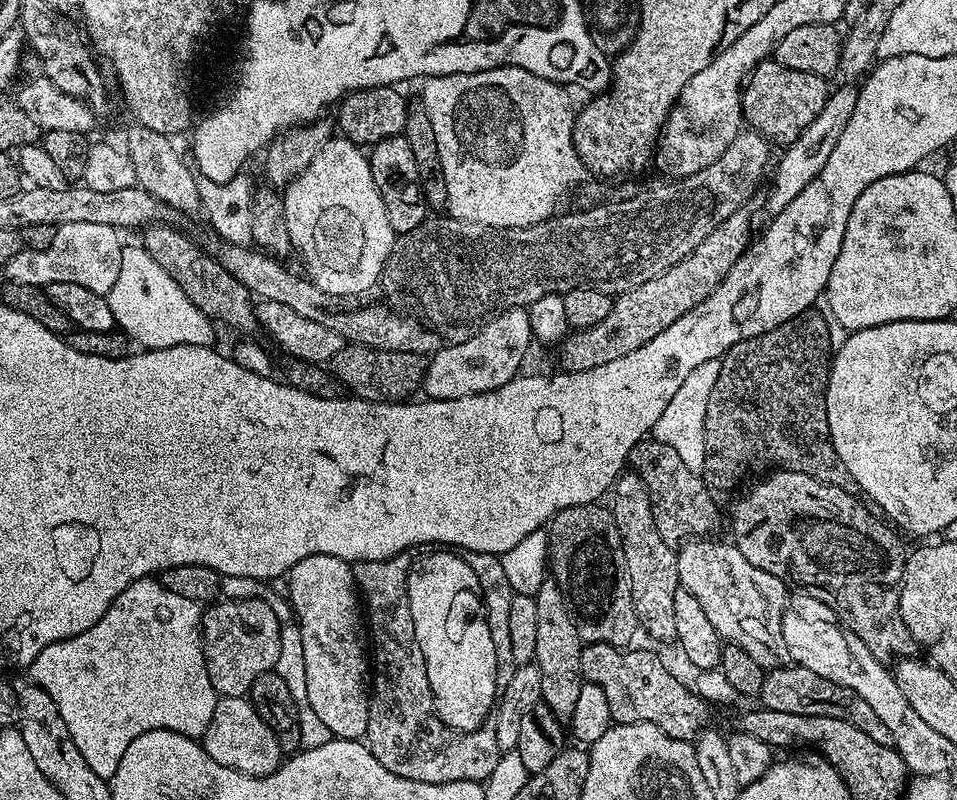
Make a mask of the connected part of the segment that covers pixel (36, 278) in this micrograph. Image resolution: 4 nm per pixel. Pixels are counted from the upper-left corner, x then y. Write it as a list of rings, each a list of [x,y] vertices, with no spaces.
[[[70,222],[57,227],[54,242],[46,246],[46,250],[22,250],[14,254],[14,258],[2,269],[3,279],[8,282],[26,282],[43,286],[54,282],[75,282],[77,286],[86,286],[86,290],[94,290],[94,294],[107,296],[108,291],[118,282],[118,270],[122,270],[122,250],[125,245],[120,241],[121,233],[110,226],[98,226],[98,222]]]

